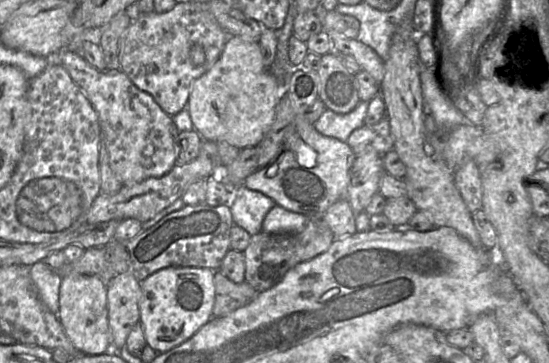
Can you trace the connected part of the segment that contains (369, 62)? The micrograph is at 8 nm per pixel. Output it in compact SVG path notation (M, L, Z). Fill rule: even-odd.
M324 29L329 35L334 52L342 52L355 58L362 70L367 71L378 83L384 77L384 60L371 47L347 38L333 29Z

